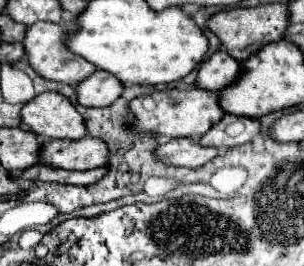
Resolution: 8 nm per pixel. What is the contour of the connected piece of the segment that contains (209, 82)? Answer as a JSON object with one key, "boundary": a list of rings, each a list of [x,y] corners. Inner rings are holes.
{"boundary":[[[226,50],[214,52],[198,72],[198,86],[210,92],[220,92],[228,84],[232,84],[242,72],[242,64],[234,60]]]}

